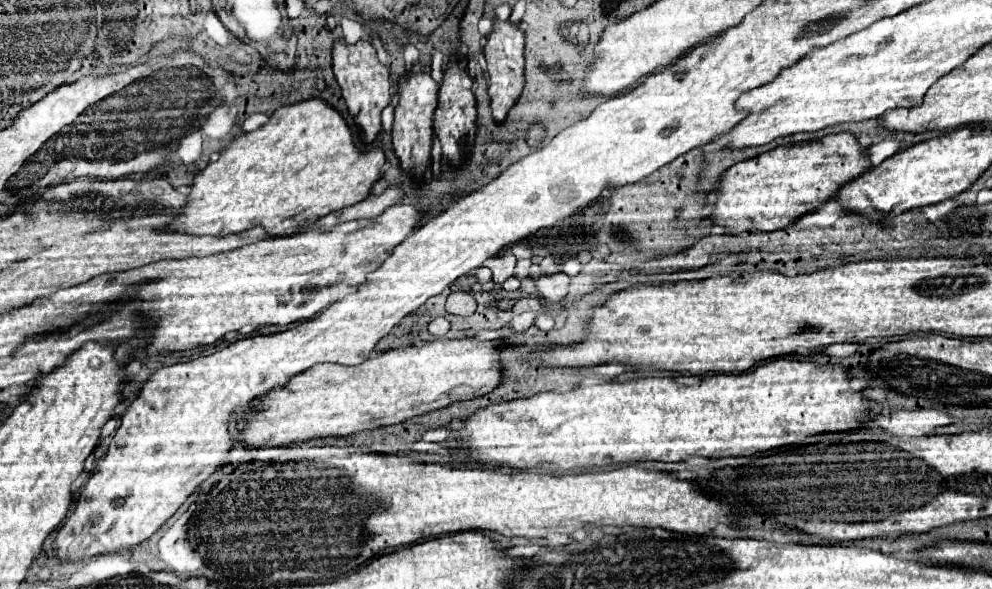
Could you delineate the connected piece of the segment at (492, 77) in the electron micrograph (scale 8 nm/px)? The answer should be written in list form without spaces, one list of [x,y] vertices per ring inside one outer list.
[[[495,19],[495,29],[487,39],[487,45],[483,49],[483,55],[487,59],[487,79],[489,79],[489,97],[491,97],[491,109],[493,119],[497,123],[503,123],[509,109],[519,99],[523,87],[525,87],[525,59],[523,59],[523,47],[525,37],[519,27],[515,27],[511,21],[499,21]]]

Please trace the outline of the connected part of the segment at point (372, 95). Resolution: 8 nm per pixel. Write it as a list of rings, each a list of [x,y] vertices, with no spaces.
[[[339,41],[333,49],[333,73],[347,103],[347,111],[361,131],[361,141],[365,145],[375,143],[381,133],[381,111],[391,101],[389,69],[377,59],[375,47],[371,43],[359,41],[357,45],[347,45]]]

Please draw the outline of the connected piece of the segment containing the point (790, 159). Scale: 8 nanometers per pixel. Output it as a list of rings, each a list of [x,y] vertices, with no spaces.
[[[837,133],[837,135],[825,135],[817,141],[803,141],[793,145],[781,145],[775,147],[755,159],[741,161],[733,165],[729,171],[725,171],[721,185],[719,185],[719,199],[715,203],[715,225],[729,229],[731,233],[743,233],[743,231],[779,231],[793,225],[799,217],[813,213],[823,203],[837,197],[839,189],[857,179],[857,175],[869,171],[873,167],[869,163],[869,157],[865,155],[865,147],[859,145],[857,137],[851,133]]]

